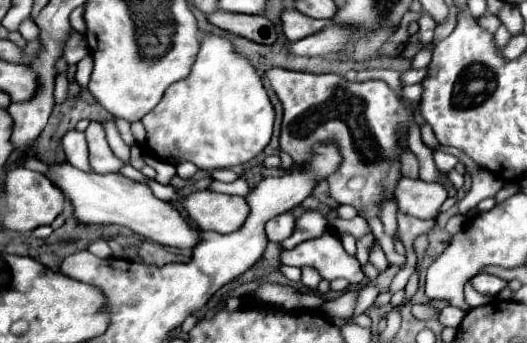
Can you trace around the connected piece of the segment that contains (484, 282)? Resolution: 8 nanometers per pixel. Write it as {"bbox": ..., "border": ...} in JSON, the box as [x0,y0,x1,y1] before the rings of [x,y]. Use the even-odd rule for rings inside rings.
{"bbox":[471,273,505,297],"border":[[[485,273],[473,277],[471,283],[473,283],[473,287],[475,287],[479,293],[491,295],[491,297],[495,297],[495,295],[505,287],[505,281],[503,281],[503,279],[495,277],[495,275],[485,275]]]}

